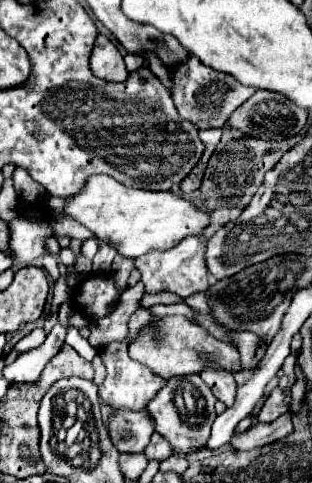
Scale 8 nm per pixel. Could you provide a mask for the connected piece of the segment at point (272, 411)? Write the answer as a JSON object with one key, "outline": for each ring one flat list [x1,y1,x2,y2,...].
{"outline":[[275,387,271,391,271,395,267,397,267,401,263,403,261,411,259,411,259,421,261,423,269,423,273,419,277,419,279,415,283,415,287,411,287,403,285,403,285,389]]}

